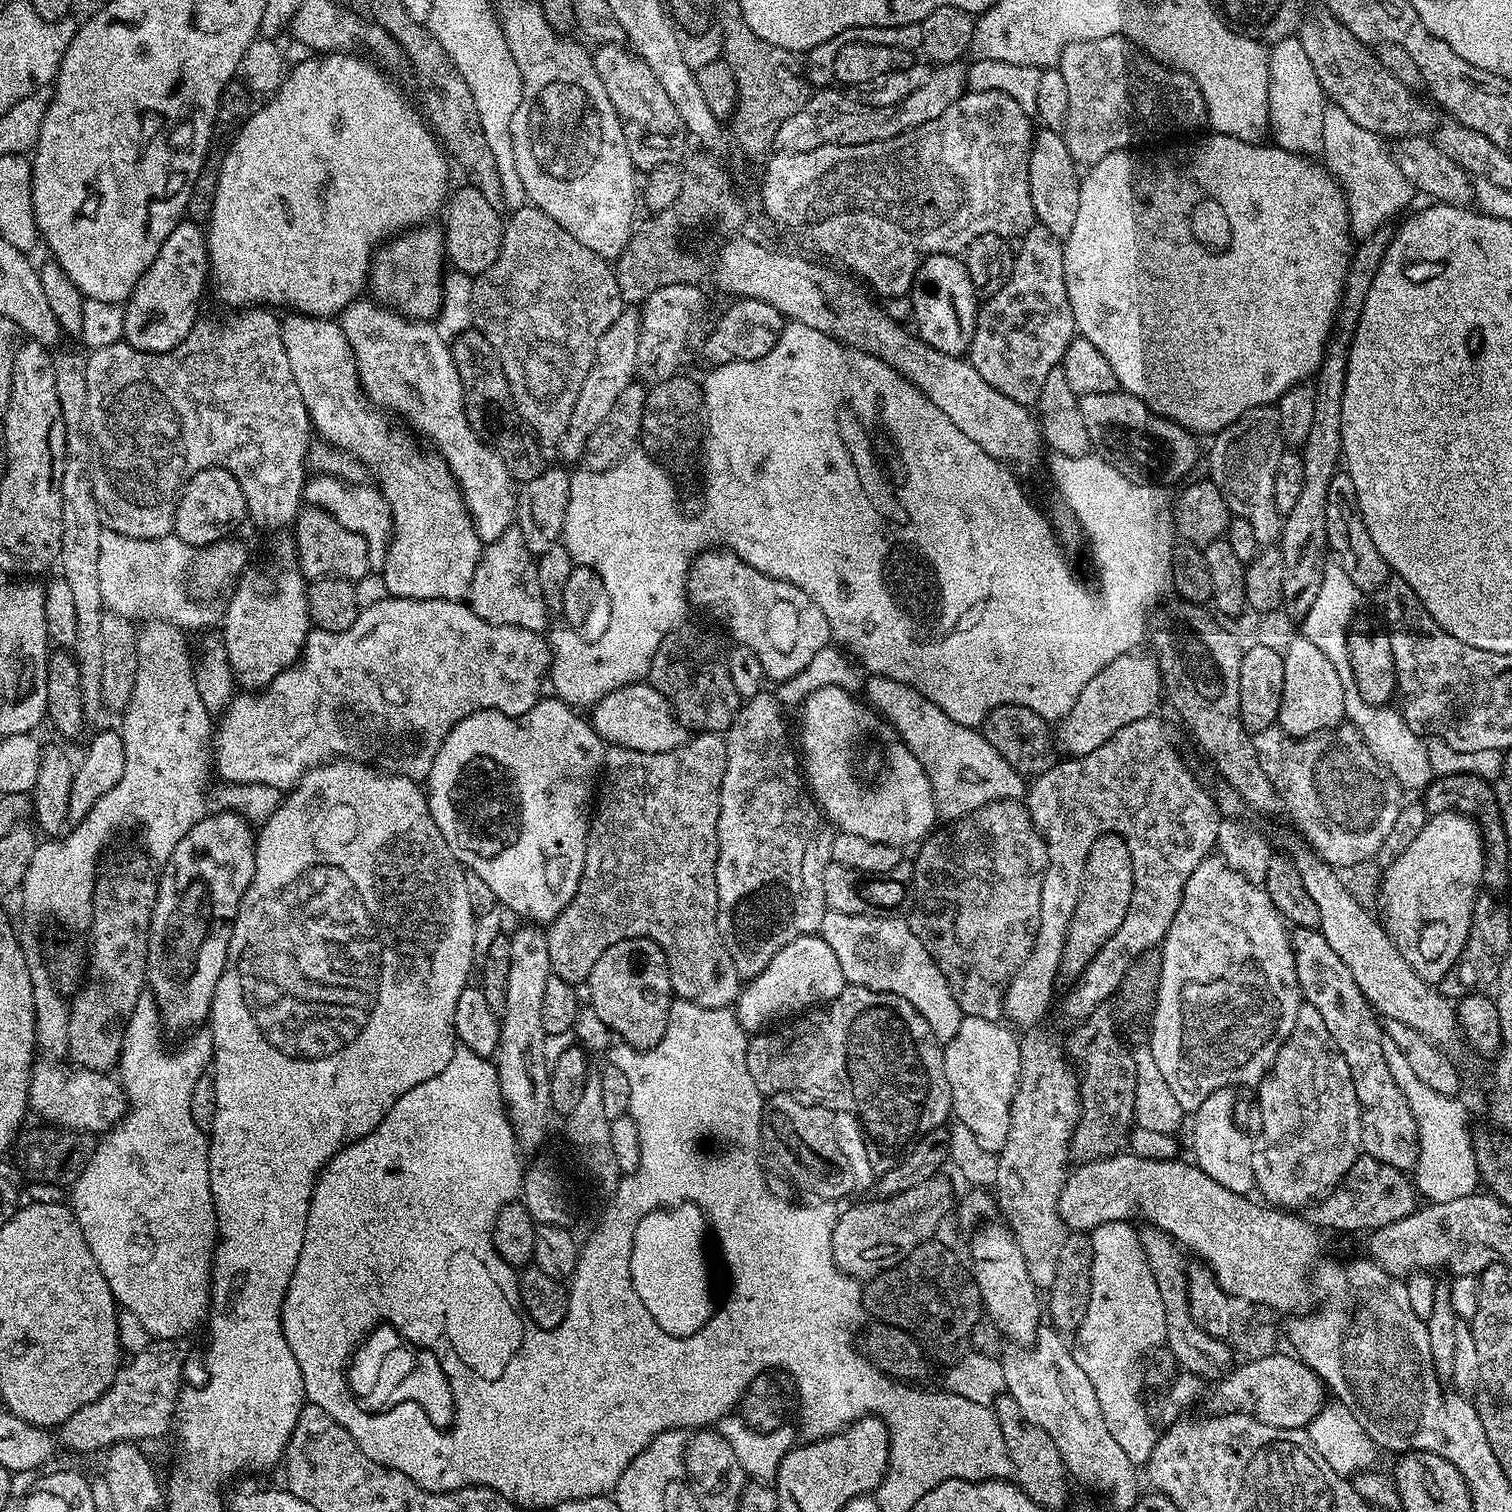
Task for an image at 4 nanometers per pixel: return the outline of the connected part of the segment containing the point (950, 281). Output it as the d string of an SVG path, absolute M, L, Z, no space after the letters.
M939 252L937 256L922 260L916 279L912 281L911 300L912 316L916 319L915 331L921 340L934 346L934 350L960 356L968 347L973 347L978 297L959 255Z

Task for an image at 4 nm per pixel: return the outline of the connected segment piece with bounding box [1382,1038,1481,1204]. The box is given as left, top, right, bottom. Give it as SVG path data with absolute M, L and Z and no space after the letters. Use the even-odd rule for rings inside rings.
M1386 1038L1382 1042L1382 1054L1386 1058L1386 1066L1390 1066L1390 1075L1394 1077L1398 1090L1402 1090L1402 1098L1406 1098L1406 1106L1410 1106L1410 1114L1414 1114L1420 1139L1420 1153L1414 1169L1416 1190L1423 1199L1425 1196L1425 1201L1433 1204L1455 1202L1458 1198L1473 1195L1481 1179L1472 1150L1473 1129L1468 1128L1467 1110L1459 1104L1459 1099L1443 1096L1438 1094L1438 1090L1426 1086L1426 1082L1414 1074L1406 1054L1398 1050L1393 1040Z

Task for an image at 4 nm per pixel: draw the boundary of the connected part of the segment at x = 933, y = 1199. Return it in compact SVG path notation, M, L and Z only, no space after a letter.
M944 1174L926 1178L926 1182L918 1182L918 1186L902 1190L902 1194L875 1199L852 1204L836 1217L832 1253L834 1262L848 1276L871 1278L902 1262L902 1258L937 1235L944 1215L954 1208L952 1184Z

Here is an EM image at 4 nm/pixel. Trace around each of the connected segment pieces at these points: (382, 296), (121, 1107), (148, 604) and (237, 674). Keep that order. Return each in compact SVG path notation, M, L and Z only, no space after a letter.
M425 222L415 228L401 231L379 245L372 257L371 295L409 318L432 318L440 311L446 273L446 253L444 233L434 225L435 223Z
M40 1058L33 1063L32 1077L28 1083L28 1107L41 1116L41 1121L64 1130L78 1132L94 1132L103 1134L116 1127L128 1114L128 1095L124 1093L124 1085L115 1075L108 1072L95 1072L90 1068L78 1068L59 1059Z
M111 530L101 531L100 534L100 549L98 550L98 586L102 590L102 598L104 599L104 607L109 612L117 612L122 614L133 622L144 622L149 618L159 618L161 620L171 620L182 630L204 630L204 603L203 599L191 600L188 597L188 580L190 584L190 573L194 568L194 548L193 545L186 543L175 534L162 536L156 540L139 540L133 536L124 536L121 532L113 532Z
M284 530L269 536L272 537L260 560L253 559L240 573L231 589L232 597L223 609L222 641L226 658L235 683L244 690L263 688L281 669L295 663L313 627L306 606L308 584L296 561L296 537Z

